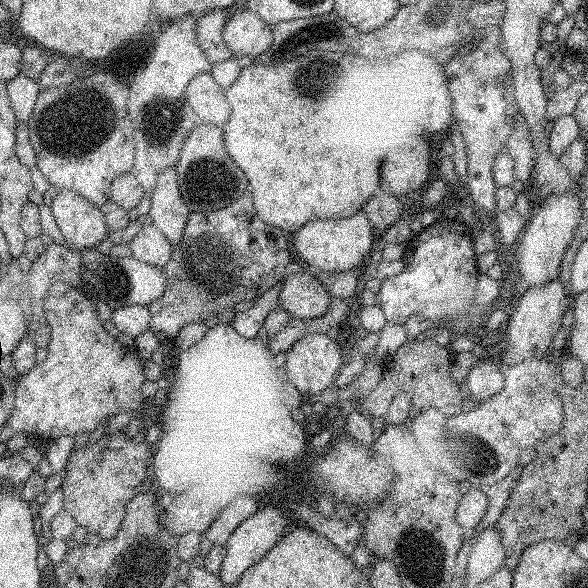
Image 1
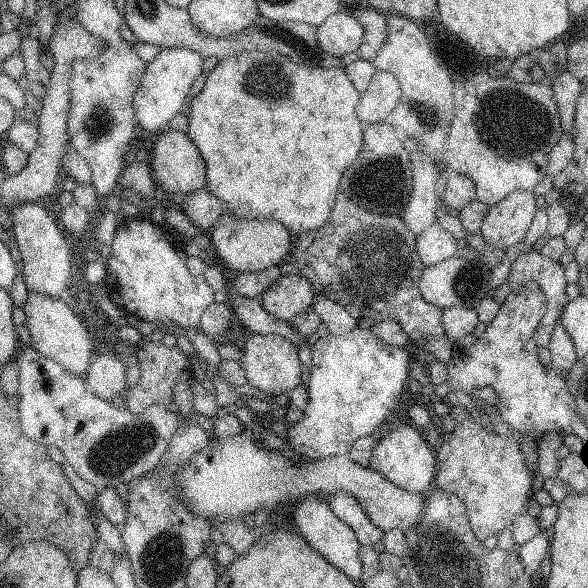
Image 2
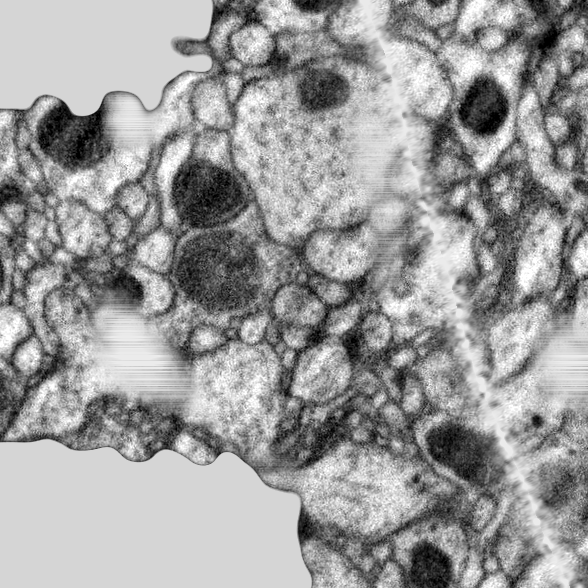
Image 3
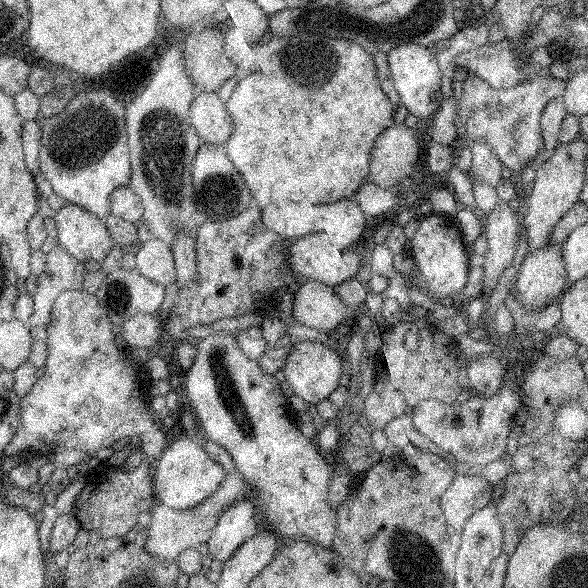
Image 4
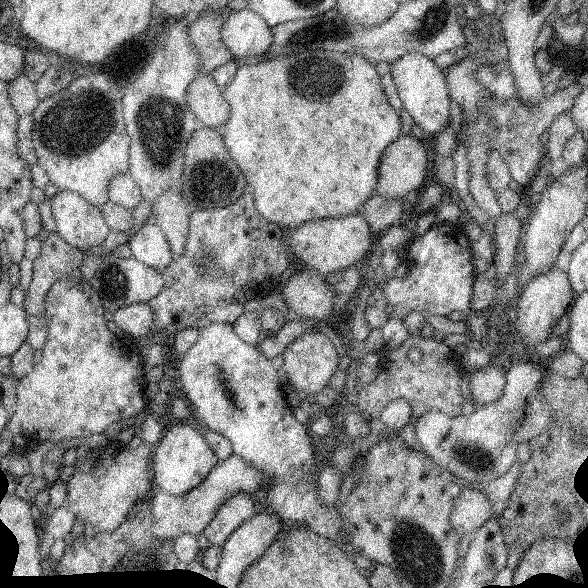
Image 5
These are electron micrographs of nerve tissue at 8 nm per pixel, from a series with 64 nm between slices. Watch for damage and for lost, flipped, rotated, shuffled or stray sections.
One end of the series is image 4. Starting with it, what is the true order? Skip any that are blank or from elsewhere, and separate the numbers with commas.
4, 5, 1, 2, 3

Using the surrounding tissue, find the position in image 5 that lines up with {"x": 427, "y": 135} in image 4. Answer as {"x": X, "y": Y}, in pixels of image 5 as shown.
{"x": 431, "y": 148}

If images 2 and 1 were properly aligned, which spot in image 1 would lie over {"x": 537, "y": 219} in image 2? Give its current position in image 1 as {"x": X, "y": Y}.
{"x": 50, "y": 219}

